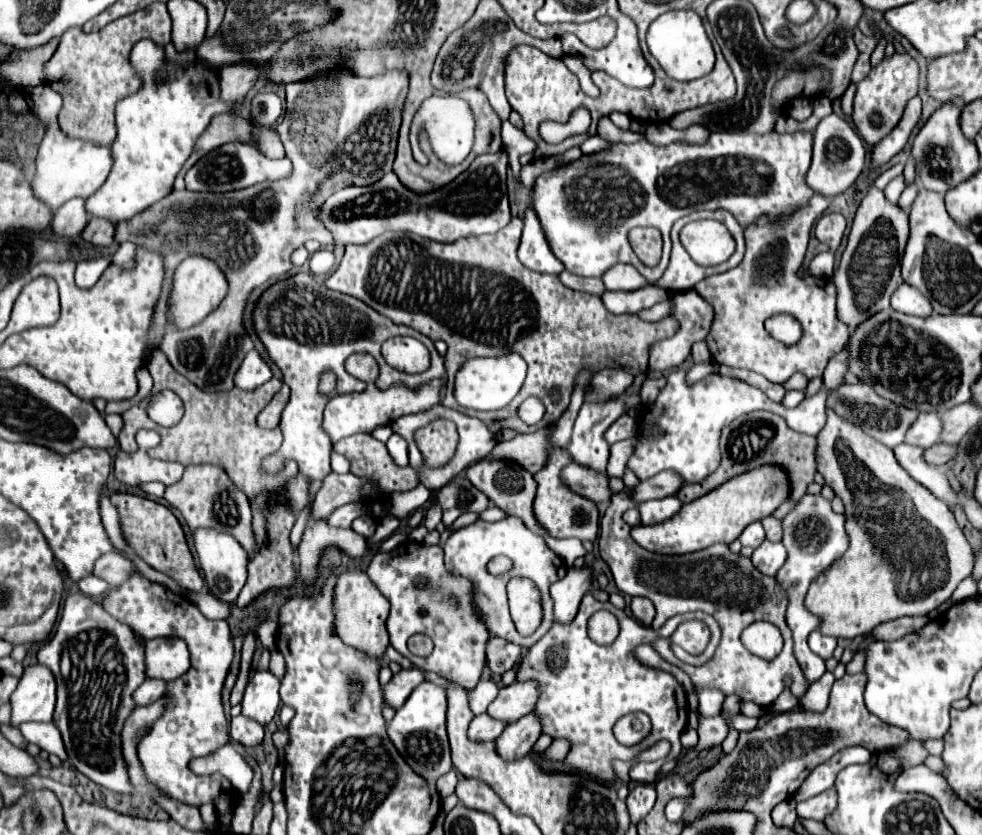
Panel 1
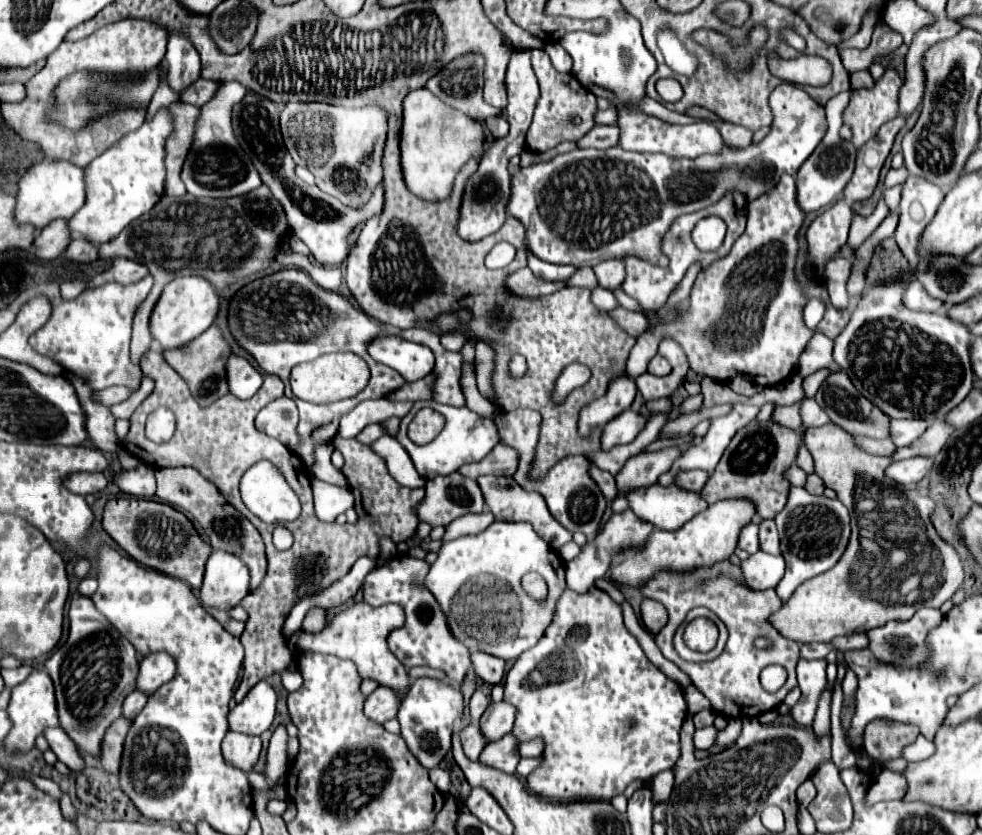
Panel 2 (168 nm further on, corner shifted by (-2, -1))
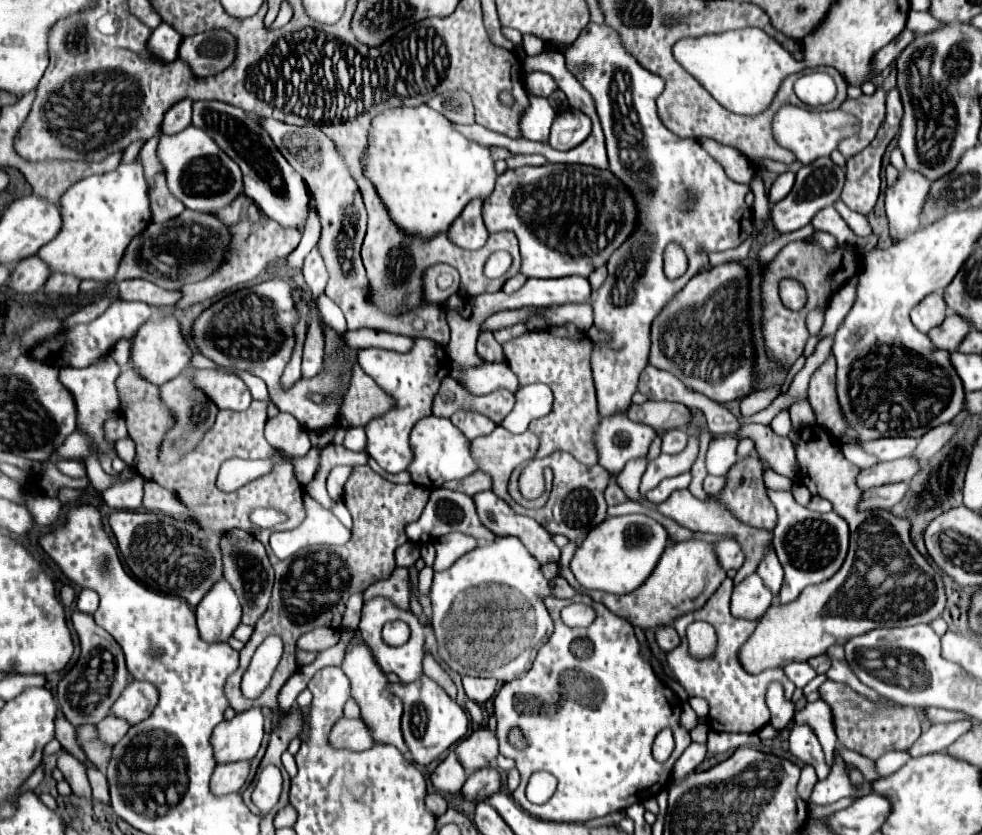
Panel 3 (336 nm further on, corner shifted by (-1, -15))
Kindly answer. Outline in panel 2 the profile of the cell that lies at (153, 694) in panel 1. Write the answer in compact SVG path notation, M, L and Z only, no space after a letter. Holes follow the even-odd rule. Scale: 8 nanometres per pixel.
M133 691L131 695L127 695L123 699L123 717L135 719L139 715L139 711L145 707L145 703L147 703L147 695L143 695L139 691Z

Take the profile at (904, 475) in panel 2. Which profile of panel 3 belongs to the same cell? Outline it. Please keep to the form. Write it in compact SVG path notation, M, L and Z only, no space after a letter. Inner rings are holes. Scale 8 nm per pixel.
M890 483L864 491L862 509L892 509L910 491L910 483Z

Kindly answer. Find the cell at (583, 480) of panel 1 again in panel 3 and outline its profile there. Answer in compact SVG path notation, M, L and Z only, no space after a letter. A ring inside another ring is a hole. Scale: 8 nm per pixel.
M610 479L604 497L606 497L606 503L608 503L610 507L612 507L612 505L620 505L620 503L624 503L624 501L628 499L628 497L624 495L624 491L618 487L618 483L616 483L614 479Z

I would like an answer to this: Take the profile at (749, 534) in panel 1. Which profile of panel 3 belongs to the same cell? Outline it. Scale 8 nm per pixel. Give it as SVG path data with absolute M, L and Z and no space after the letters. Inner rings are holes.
M736 539L718 541L716 551L718 551L718 561L722 563L724 569L740 569L746 561L746 555Z

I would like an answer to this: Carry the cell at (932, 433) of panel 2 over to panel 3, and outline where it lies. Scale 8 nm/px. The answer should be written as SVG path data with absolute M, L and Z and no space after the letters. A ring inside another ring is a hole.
M906 457L898 461L878 463L870 469L864 469L862 475L858 475L858 485L866 491L876 485L896 483L896 481L910 481L920 471L920 461L916 457Z

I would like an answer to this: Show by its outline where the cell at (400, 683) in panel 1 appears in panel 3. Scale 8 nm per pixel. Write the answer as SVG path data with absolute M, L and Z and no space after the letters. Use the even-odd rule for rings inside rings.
M342 719L336 723L330 743L336 747L346 747L352 751L366 751L374 745L374 737L370 733L370 727L362 723L362 719Z

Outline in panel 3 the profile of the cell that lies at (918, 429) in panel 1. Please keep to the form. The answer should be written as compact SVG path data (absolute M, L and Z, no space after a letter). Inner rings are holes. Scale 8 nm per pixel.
M884 437L884 439L874 439L862 443L862 447L876 455L880 461L894 461L900 457L910 457L916 449L918 441L912 437Z

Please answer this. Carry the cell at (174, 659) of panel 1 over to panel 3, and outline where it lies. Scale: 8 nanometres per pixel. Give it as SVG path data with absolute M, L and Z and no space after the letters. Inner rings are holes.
M132 681L114 703L110 715L130 721L132 725L146 719L158 703L158 689L148 681Z

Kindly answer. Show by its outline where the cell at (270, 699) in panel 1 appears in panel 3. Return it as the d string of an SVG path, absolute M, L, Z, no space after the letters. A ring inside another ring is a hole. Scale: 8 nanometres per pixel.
M252 707L238 713L232 721L222 721L212 733L214 757L218 763L224 761L250 761L264 737L264 715L260 707Z

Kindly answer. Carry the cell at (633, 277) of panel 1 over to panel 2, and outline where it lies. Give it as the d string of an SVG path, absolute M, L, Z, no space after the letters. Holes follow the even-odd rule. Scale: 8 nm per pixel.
M619 259L601 261L593 267L593 271L595 271L599 285L603 285L603 287L619 287L621 281L625 279L625 267Z

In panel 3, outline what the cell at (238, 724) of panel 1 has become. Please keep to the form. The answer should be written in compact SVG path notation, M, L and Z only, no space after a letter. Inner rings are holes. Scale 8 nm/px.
M234 761L234 763L220 763L214 769L210 789L216 795L226 795L240 791L246 785L250 773L250 763L248 761Z

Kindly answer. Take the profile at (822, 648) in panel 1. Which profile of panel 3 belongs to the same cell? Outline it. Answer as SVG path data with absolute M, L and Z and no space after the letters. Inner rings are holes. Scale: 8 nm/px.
M790 663L784 667L784 671L786 671L786 677L800 689L816 677L816 671L808 663Z

